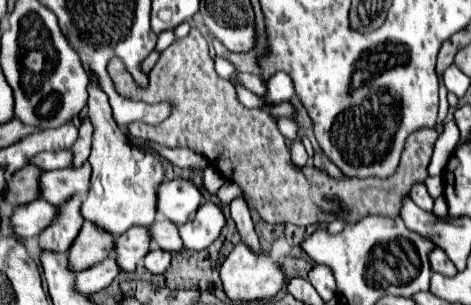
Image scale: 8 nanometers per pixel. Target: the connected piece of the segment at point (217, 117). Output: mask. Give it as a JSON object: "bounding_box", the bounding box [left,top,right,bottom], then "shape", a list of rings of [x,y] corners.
{"bounding_box":[108,28,438,226],"shape":[[[192,28],[186,38],[174,40],[174,44],[160,54],[156,66],[150,70],[146,88],[138,88],[134,84],[130,72],[122,68],[120,60],[112,60],[108,72],[120,94],[134,96],[146,104],[168,102],[172,106],[170,116],[158,126],[144,122],[130,124],[128,134],[132,138],[154,140],[168,148],[184,146],[196,154],[202,154],[226,180],[240,186],[248,206],[254,208],[268,224],[310,226],[316,222],[326,222],[326,214],[330,220],[342,220],[346,224],[356,224],[370,214],[398,218],[402,202],[410,194],[412,186],[428,178],[426,168],[438,138],[434,128],[420,128],[408,136],[400,166],[388,180],[336,180],[314,166],[304,166],[300,170],[292,164],[286,140],[274,120],[270,120],[270,114],[264,110],[244,108],[236,96],[234,84],[216,74],[214,60],[208,54],[208,44],[196,28]]]}

